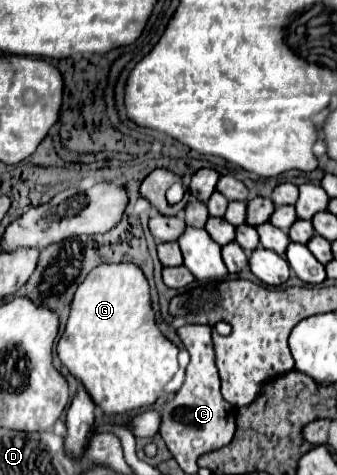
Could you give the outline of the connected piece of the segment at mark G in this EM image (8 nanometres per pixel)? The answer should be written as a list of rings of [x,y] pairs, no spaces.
[[[103,263],[95,267],[89,277],[85,277],[73,297],[71,315],[59,339],[57,353],[61,363],[91,393],[95,405],[111,415],[129,415],[145,405],[155,403],[157,393],[173,379],[179,369],[179,349],[159,331],[147,277],[135,263]]]

